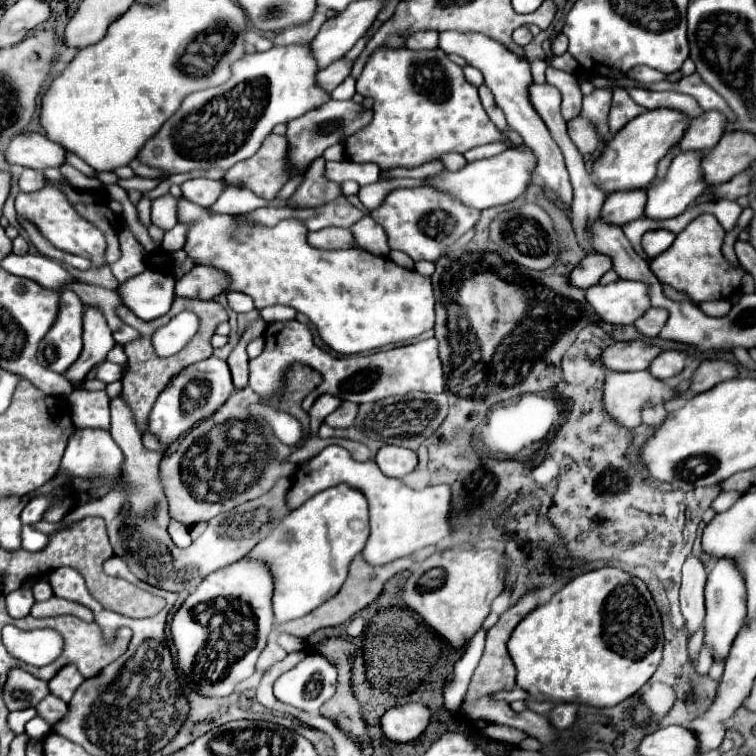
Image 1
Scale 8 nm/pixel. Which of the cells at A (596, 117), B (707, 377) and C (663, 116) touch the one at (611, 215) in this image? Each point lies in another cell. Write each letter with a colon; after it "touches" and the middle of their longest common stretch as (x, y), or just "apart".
A: apart
B: apart
C: touches (626, 190)

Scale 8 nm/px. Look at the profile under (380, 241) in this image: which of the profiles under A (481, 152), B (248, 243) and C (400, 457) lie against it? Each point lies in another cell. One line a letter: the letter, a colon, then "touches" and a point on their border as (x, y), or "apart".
A: apart
B: touches (371, 252)
C: apart

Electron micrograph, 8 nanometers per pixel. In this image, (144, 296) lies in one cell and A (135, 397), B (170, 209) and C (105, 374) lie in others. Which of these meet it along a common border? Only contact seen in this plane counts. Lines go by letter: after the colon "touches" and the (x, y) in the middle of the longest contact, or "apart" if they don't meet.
A: touches (143, 318)
B: apart
C: apart

